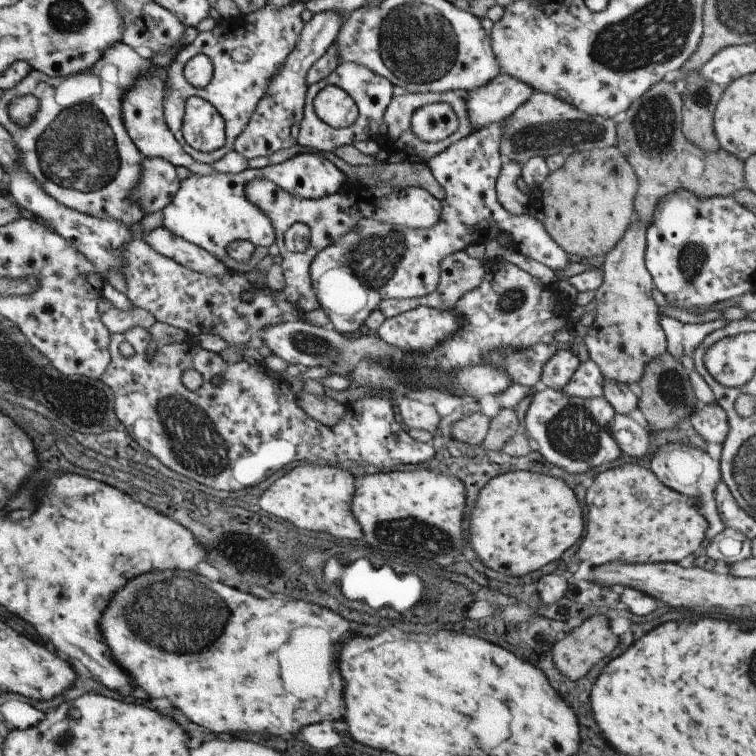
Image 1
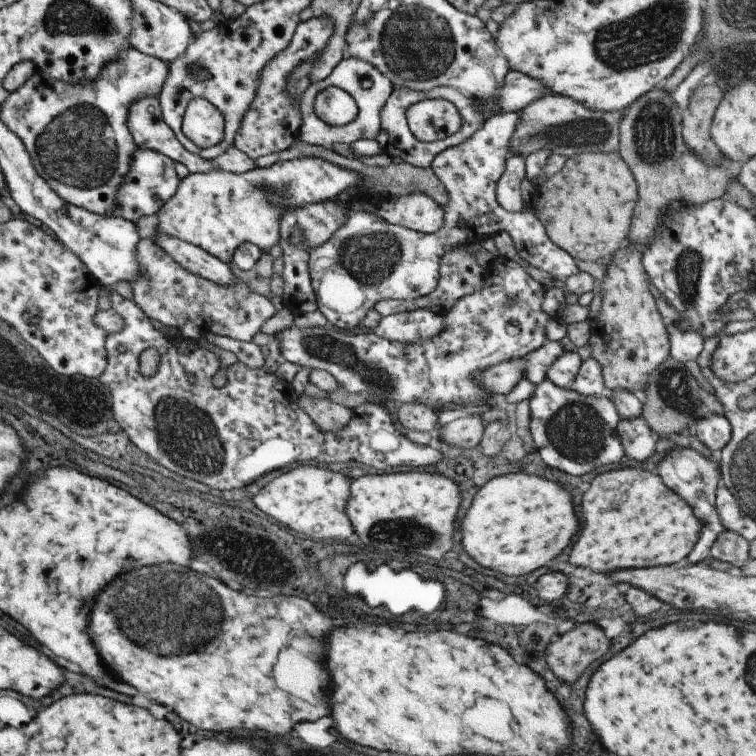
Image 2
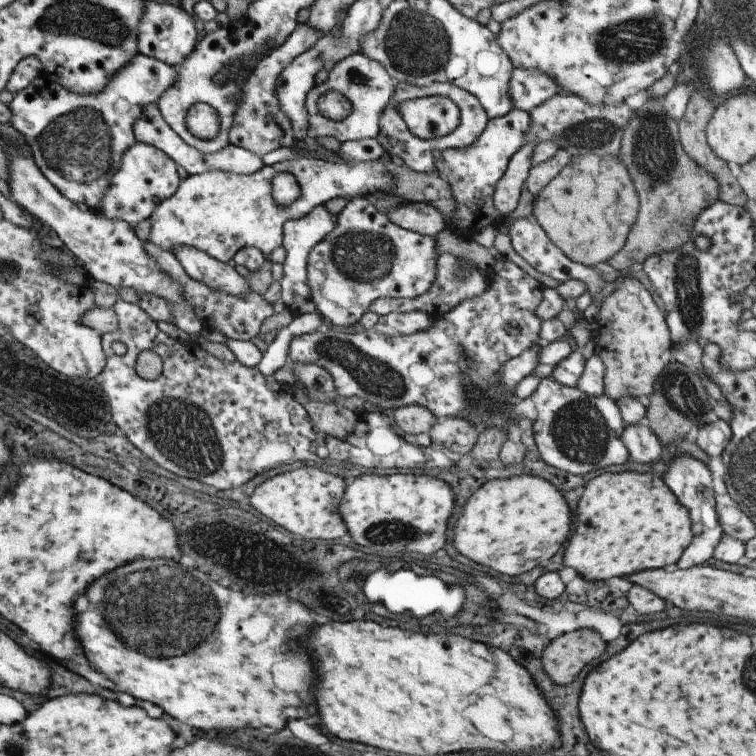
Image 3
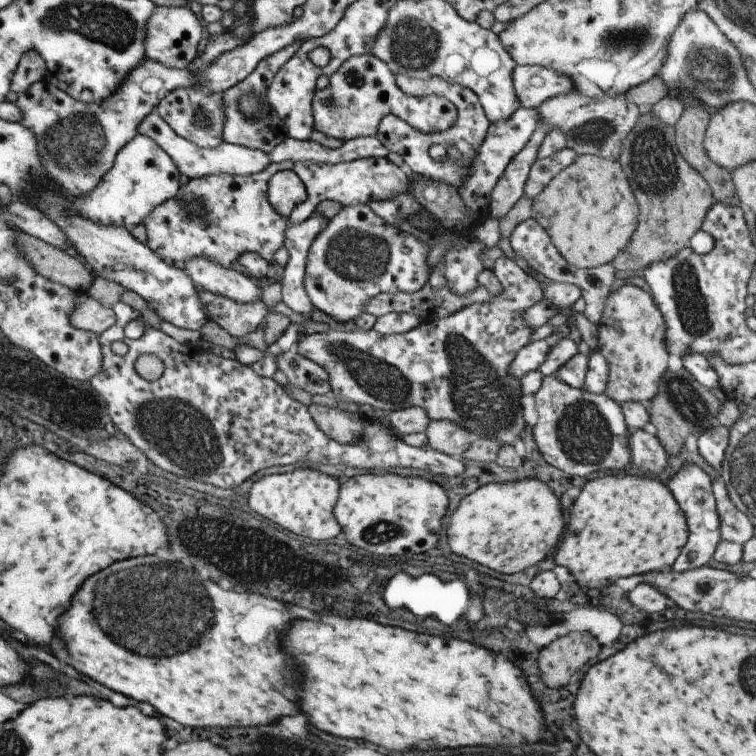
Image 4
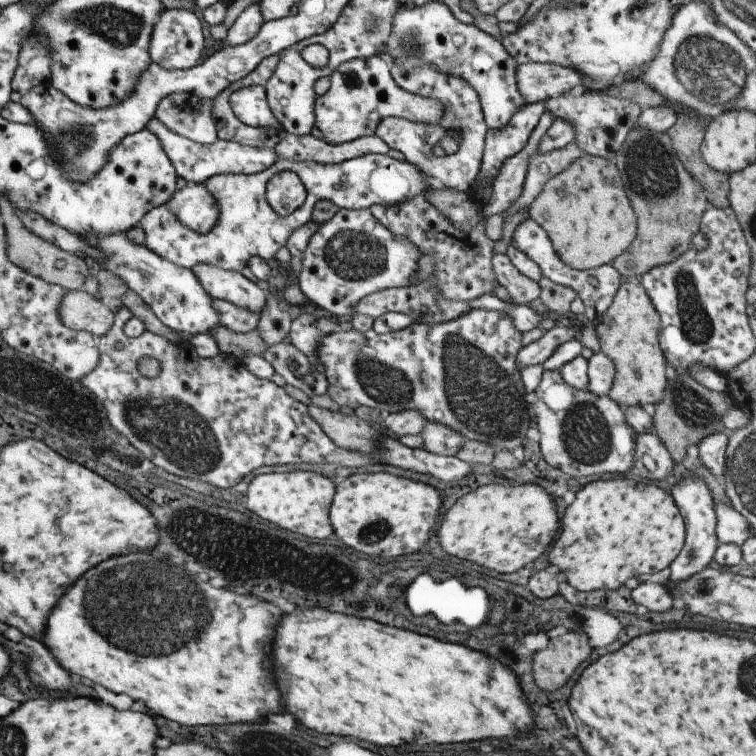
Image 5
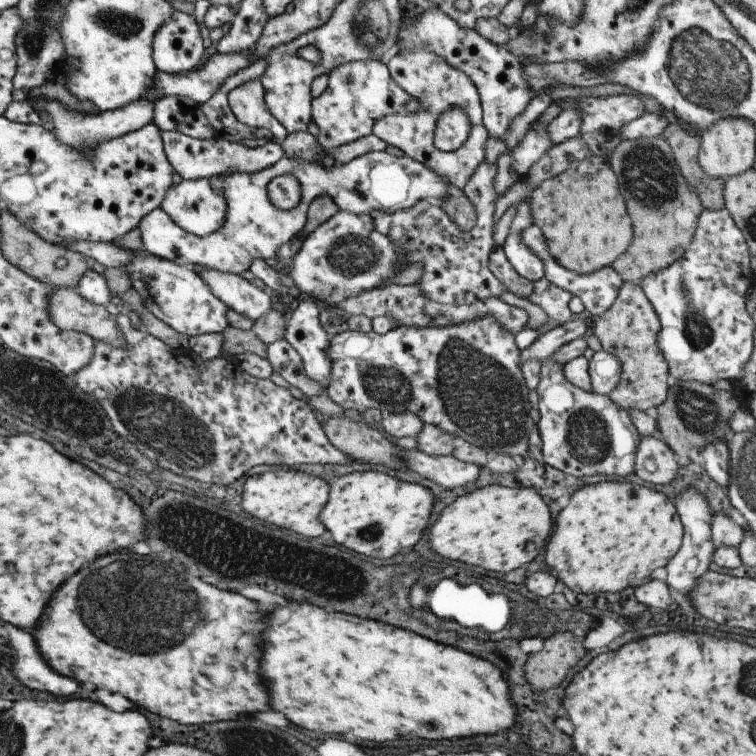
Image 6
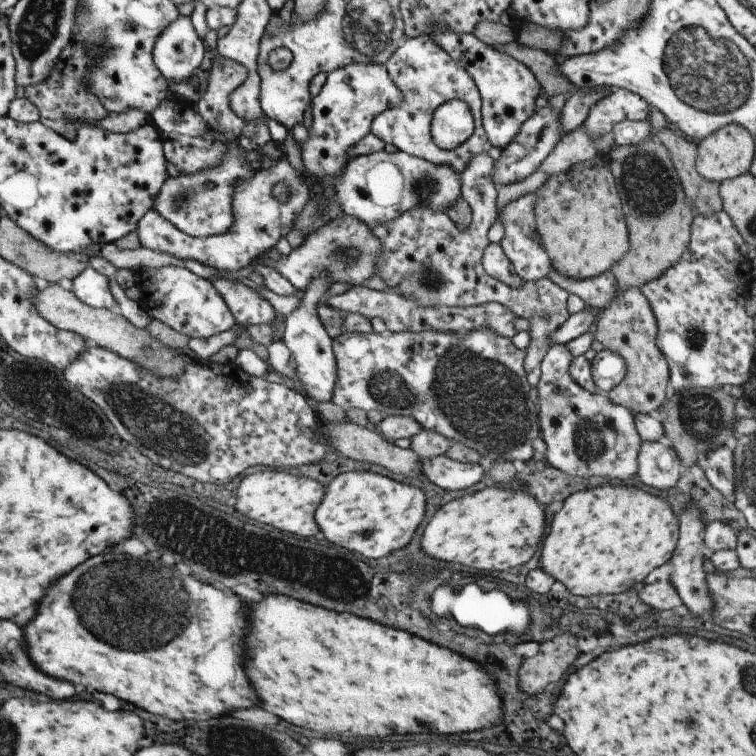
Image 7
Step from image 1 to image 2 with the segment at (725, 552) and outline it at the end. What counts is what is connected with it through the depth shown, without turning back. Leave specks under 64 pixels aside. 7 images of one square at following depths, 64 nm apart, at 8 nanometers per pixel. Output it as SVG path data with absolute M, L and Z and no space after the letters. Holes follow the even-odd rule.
M721 532L711 548L709 558L717 558L721 562L733 564L733 566L741 566L749 560L749 542L735 534L735 532Z

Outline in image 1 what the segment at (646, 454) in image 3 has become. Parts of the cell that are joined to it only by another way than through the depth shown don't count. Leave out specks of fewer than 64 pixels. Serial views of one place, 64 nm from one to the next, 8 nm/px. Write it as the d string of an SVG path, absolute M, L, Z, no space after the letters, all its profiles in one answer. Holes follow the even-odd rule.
M615 414L613 422L611 422L611 434L613 434L617 446L621 448L621 452L627 454L629 458L641 458L651 450L649 428L639 426L629 416Z

